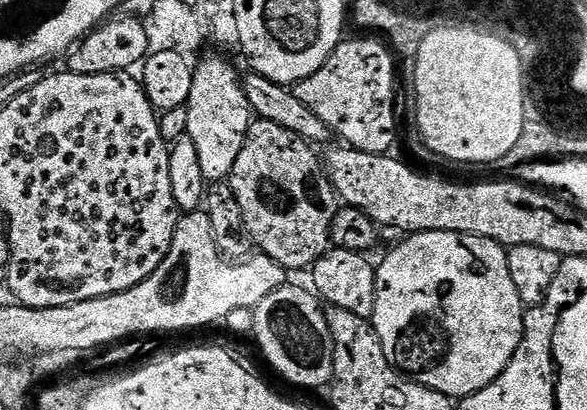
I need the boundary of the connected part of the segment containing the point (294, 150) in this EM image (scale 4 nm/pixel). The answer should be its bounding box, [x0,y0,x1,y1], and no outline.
[228,118,340,271]

